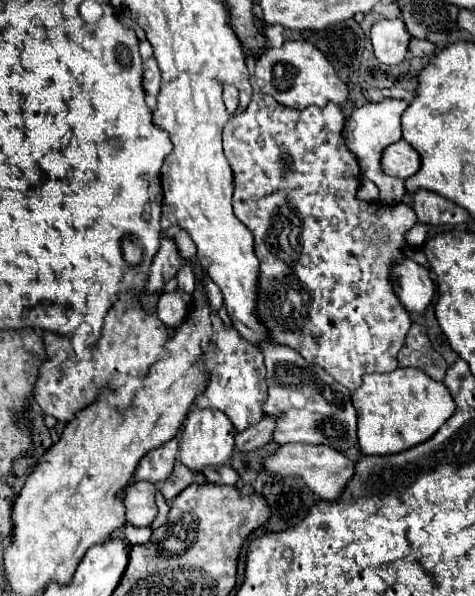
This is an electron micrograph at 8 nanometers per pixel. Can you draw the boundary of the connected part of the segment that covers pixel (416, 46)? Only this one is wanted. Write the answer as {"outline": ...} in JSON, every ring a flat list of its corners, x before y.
{"outline":[[410,39,410,53,414,55,414,57,432,57,434,53,436,53,436,47,432,45,432,43,428,43,428,41,424,41,424,39]]}

